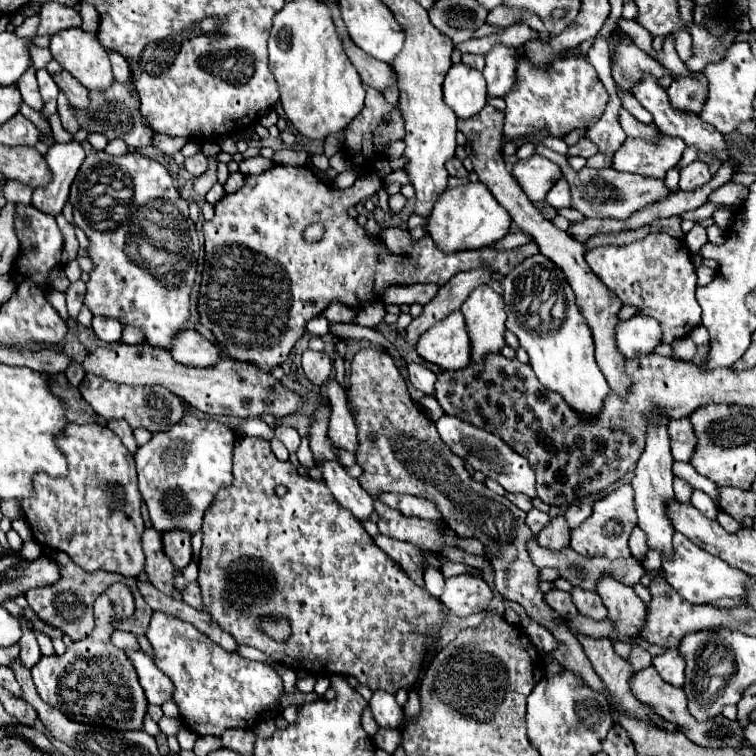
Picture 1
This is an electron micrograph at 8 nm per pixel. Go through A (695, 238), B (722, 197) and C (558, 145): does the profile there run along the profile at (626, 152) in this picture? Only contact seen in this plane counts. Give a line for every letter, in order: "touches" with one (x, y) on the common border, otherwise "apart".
A: apart
B: apart
C: apart

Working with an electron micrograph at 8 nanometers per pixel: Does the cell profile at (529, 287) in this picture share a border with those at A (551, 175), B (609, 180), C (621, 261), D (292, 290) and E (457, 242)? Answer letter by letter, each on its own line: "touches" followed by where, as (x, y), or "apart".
A: apart
B: apart
C: apart
D: touches (519, 262)
E: apart

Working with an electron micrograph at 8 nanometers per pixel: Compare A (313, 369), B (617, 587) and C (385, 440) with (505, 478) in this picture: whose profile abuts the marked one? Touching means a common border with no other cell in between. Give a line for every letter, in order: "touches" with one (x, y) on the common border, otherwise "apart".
A: apart
B: apart
C: touches (447, 445)

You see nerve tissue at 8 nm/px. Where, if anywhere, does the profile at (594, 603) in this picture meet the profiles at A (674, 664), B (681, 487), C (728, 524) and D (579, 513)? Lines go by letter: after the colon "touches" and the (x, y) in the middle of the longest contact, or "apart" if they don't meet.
A: apart
B: apart
C: apart
D: apart

